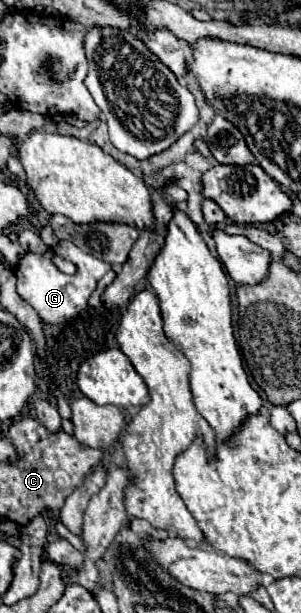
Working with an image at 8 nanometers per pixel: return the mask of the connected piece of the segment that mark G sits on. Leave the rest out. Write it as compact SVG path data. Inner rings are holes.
M60 240L58 246L50 248L44 256L32 254L28 252L22 262L16 268L16 278L18 278L18 294L38 312L38 316L46 322L46 324L60 324L64 320L70 320L74 316L78 316L80 312L84 312L90 294L94 292L98 280L110 270L110 264L82 252L78 246L74 246L68 240ZM52 254L60 254L66 260L74 262L78 266L78 272L74 276L62 274L54 264L52 264Z

